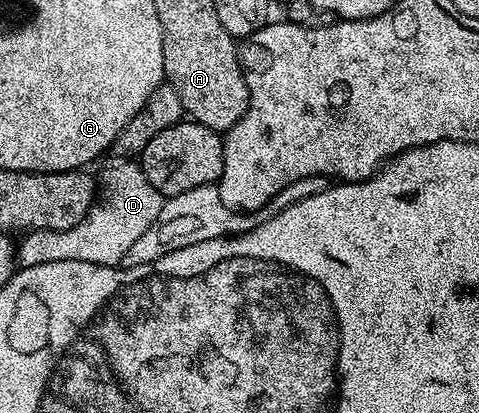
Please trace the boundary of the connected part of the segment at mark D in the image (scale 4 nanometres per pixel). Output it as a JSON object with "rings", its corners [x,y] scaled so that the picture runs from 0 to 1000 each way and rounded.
{"rings":[[[273,387],[253,392],[253,400],[217,421],[209,479],[165,540],[136,559],[67,554],[42,579],[44,586],[38,584],[33,627],[52,649],[144,630],[242,646],[259,632],[276,588],[330,533],[342,487],[344,477],[307,436],[288,395]]]}

